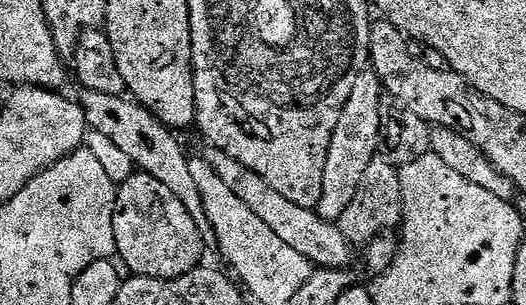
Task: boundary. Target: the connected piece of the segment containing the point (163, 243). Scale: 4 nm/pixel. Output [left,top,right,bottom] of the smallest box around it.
[109,166,199,272]

